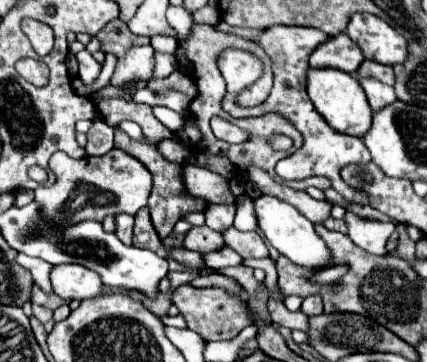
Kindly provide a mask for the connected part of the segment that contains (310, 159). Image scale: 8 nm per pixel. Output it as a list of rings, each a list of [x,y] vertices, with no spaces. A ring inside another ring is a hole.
[[[273,25],[267,27],[263,33],[259,33],[257,37],[253,37],[251,41],[261,45],[263,51],[269,55],[271,59],[271,67],[273,67],[273,89],[271,95],[265,103],[261,103],[259,107],[253,109],[245,109],[239,107],[237,103],[231,101],[221,101],[223,111],[227,111],[231,117],[235,119],[245,119],[245,117],[259,117],[265,113],[277,113],[281,117],[285,117],[293,127],[297,127],[301,131],[301,135],[305,137],[305,143],[293,155],[281,159],[275,171],[281,179],[305,179],[311,176],[327,177],[333,185],[333,189],[337,193],[341,193],[345,199],[355,199],[361,205],[367,205],[367,195],[347,187],[341,181],[341,167],[347,163],[367,163],[371,161],[369,151],[365,147],[365,143],[361,141],[361,137],[353,137],[353,135],[345,135],[335,131],[333,127],[327,125],[327,121],[317,113],[317,109],[313,107],[309,95],[305,93],[305,69],[307,67],[307,59],[311,55],[311,51],[325,43],[329,39],[329,35],[325,35],[319,29],[311,29],[311,27],[287,27],[287,25]]]

